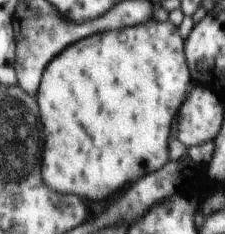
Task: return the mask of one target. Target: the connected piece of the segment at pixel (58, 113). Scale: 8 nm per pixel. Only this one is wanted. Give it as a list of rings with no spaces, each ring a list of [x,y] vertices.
[[[152,18],[136,27],[124,27],[118,31],[96,33],[92,37],[86,37],[86,39],[66,47],[58,55],[58,59],[52,59],[50,67],[46,67],[46,75],[42,75],[42,91],[38,91],[38,103],[42,103],[42,123],[46,123],[46,183],[50,183],[50,187],[54,187],[54,191],[60,191],[60,193],[76,193],[86,199],[104,199],[106,195],[124,187],[124,183],[136,181],[142,175],[160,169],[164,163],[169,162],[168,139],[170,138],[172,119],[177,117],[192,83],[192,75],[190,75],[186,55],[184,55],[184,40],[178,32],[178,27],[174,26],[170,20],[161,23]]]

